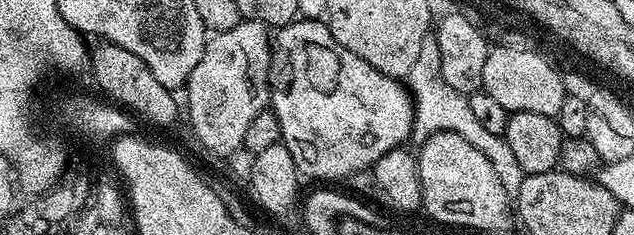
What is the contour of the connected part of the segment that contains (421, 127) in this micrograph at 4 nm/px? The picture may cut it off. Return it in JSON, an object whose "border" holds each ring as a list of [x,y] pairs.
{"border":[[[426,35],[420,44],[419,58],[416,59],[412,71],[406,79],[407,89],[411,93],[411,101],[414,103],[414,124],[411,135],[417,143],[423,143],[435,135],[436,132],[448,131],[462,135],[464,140],[480,149],[484,156],[488,157],[504,187],[504,192],[511,198],[516,198],[520,192],[520,185],[523,184],[525,174],[516,156],[513,155],[504,136],[495,136],[492,132],[486,131],[485,127],[477,121],[472,113],[472,106],[469,95],[456,92],[448,80],[444,80],[444,72],[441,67],[439,42],[435,35]]]}

